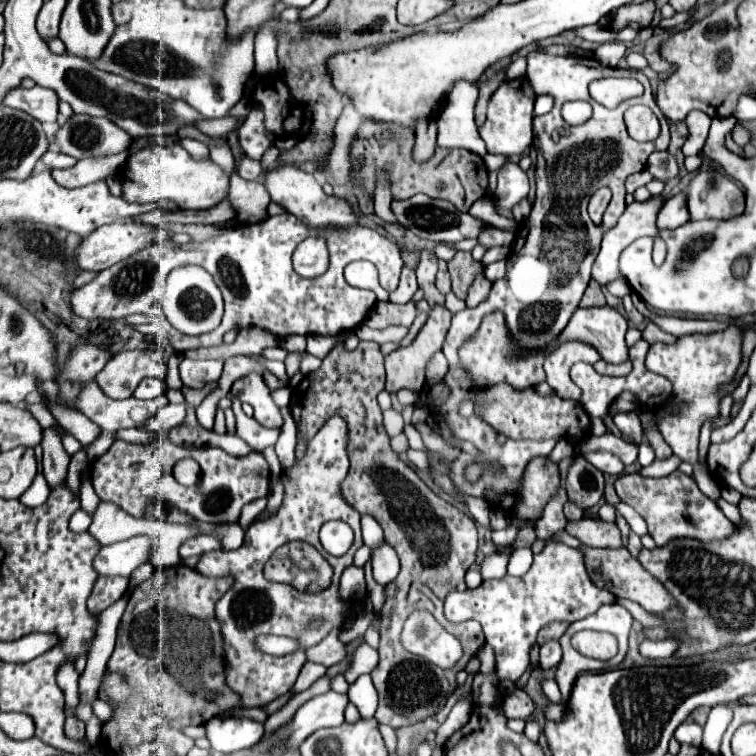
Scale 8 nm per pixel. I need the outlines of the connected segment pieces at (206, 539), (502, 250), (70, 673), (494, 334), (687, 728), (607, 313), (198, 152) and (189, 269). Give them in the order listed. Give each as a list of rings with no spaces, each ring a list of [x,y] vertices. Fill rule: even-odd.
[[[195,536],[191,540],[187,540],[181,548],[179,548],[179,556],[181,560],[189,558],[189,556],[199,556],[199,554],[205,554],[209,550],[219,550],[223,548],[221,546],[221,540],[215,540],[213,536]]]
[[[495,246],[495,248],[489,248],[489,250],[487,250],[487,254],[483,256],[481,264],[483,264],[483,266],[487,266],[487,264],[491,264],[491,262],[503,260],[503,258],[507,258],[507,254],[509,254],[509,248],[507,248],[507,246]]]
[[[73,662],[61,664],[61,668],[59,668],[59,672],[57,672],[57,684],[63,688],[65,704],[67,704],[67,706],[75,706],[77,700],[79,700],[77,680],[79,680],[79,674],[77,674],[77,670],[75,670],[75,664],[73,664]]]
[[[499,312],[487,314],[481,320],[481,326],[479,326],[475,338],[461,346],[459,356],[461,356],[461,364],[465,368],[469,368],[469,372],[473,374],[475,384],[493,386],[493,384],[499,384],[499,382],[507,382],[517,390],[525,390],[527,386],[537,386],[537,384],[545,382],[545,372],[543,372],[545,354],[543,352],[537,354],[537,356],[533,354],[533,356],[529,356],[525,360],[509,362],[509,356],[513,356],[513,344],[509,340],[509,332],[505,328],[505,318]]]
[[[683,722],[677,730],[675,730],[675,738],[683,744],[695,744],[695,746],[701,746],[703,737],[703,726],[697,724],[697,722]]]
[[[603,306],[603,308],[577,308],[577,312],[571,316],[567,328],[561,332],[557,344],[553,344],[553,348],[559,346],[559,342],[563,342],[565,338],[577,336],[577,340],[583,340],[587,344],[593,344],[601,358],[611,362],[611,364],[619,364],[627,360],[627,346],[625,346],[625,332],[627,332],[627,320],[613,308]]]
[[[181,138],[181,142],[179,142],[189,154],[193,154],[193,156],[197,156],[197,158],[207,158],[209,156],[209,150],[207,150],[207,146],[203,144],[203,142],[199,142],[199,140],[195,140],[195,138]]]
[[[183,266],[175,268],[167,278],[167,292],[163,298],[163,308],[167,314],[167,320],[173,328],[177,328],[183,334],[203,334],[211,332],[219,326],[223,316],[223,296],[217,288],[213,276],[205,272],[205,268],[197,266]]]

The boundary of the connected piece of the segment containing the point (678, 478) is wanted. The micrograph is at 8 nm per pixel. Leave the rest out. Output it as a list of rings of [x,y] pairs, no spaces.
[[[679,470],[671,472],[665,478],[643,478],[637,472],[621,474],[615,480],[615,490],[621,502],[635,508],[635,512],[647,522],[649,534],[657,546],[665,546],[675,538],[695,538],[701,542],[729,538],[735,526],[725,518],[713,500],[709,500],[693,484],[691,476],[681,474]]]

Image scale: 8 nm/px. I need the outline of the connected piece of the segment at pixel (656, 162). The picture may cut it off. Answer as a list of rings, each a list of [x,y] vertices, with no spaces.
[[[667,150],[665,152],[653,152],[647,160],[647,170],[651,172],[651,176],[655,180],[669,182],[671,178],[675,178],[679,174],[679,164],[677,164],[675,156],[669,154]]]

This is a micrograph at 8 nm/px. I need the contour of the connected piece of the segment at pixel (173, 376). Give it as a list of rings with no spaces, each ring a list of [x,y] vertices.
[[[173,352],[173,356],[167,362],[167,366],[169,366],[169,372],[167,372],[166,377],[168,388],[181,389],[181,379],[179,376],[179,362],[181,360],[183,360],[183,354],[181,352]]]

